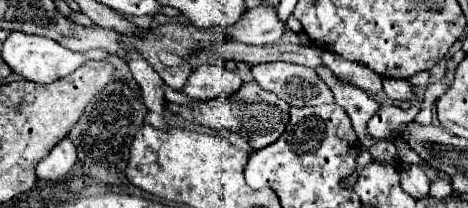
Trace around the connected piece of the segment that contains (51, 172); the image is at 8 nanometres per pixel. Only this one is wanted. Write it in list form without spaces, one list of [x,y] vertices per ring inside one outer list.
[[[62,139],[48,157],[44,157],[38,167],[36,167],[36,175],[38,179],[44,181],[58,181],[62,179],[76,163],[76,147],[72,145],[70,139]]]

